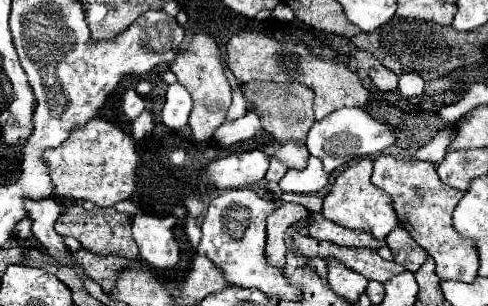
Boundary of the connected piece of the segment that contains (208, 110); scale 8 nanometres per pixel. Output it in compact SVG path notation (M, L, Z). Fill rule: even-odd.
M196 34L188 48L178 50L174 62L170 62L170 70L176 74L178 82L190 92L194 100L194 108L190 112L188 126L192 130L192 140L206 142L212 138L214 130L226 120L226 110L230 106L230 84L224 74L224 64L220 58L218 44L208 34Z

